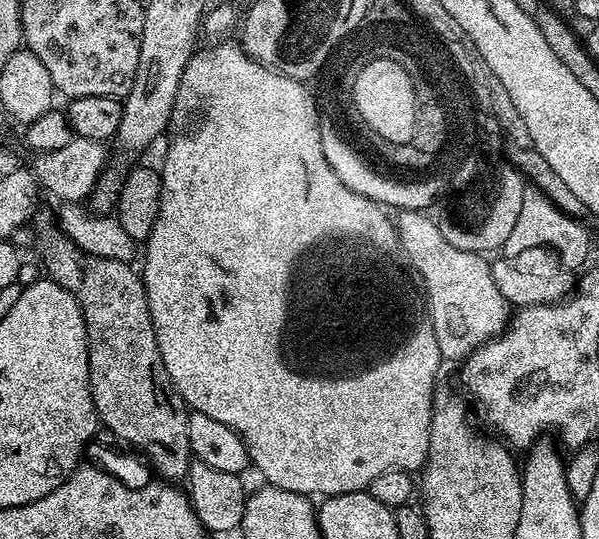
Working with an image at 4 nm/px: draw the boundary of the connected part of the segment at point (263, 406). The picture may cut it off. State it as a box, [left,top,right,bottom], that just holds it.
[142,41,442,497]

